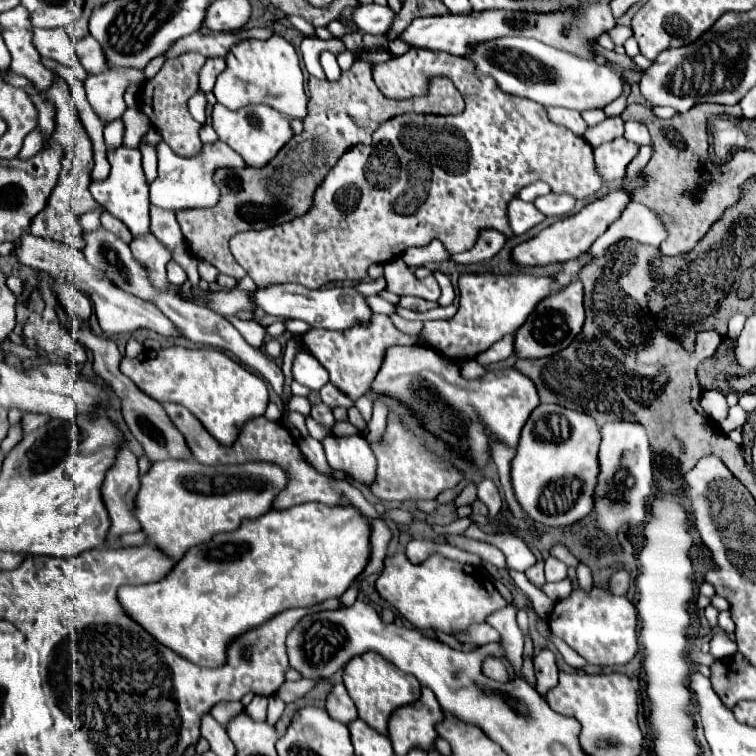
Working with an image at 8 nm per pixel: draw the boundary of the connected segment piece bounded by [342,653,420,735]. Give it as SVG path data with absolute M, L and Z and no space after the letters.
M364 653L352 657L344 669L344 685L358 707L358 717L374 727L378 733L388 735L388 717L400 705L410 705L412 701L420 699L420 681L408 673L402 673L396 665L380 657L378 653Z

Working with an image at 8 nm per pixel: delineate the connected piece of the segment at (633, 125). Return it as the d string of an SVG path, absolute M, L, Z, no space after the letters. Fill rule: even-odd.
M626 121L624 123L624 137L628 141L634 141L638 145L648 145L650 143L650 133L646 125L640 125L638 121Z

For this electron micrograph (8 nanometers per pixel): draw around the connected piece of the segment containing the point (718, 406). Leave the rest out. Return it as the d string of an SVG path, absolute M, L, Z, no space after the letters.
M704 391L702 399L700 399L700 405L716 423L722 421L726 417L726 413L728 413L726 397L720 391Z

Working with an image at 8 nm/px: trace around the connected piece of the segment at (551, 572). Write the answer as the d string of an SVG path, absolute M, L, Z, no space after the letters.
M549 556L545 560L544 574L547 582L556 582L567 577L567 567L561 561Z

